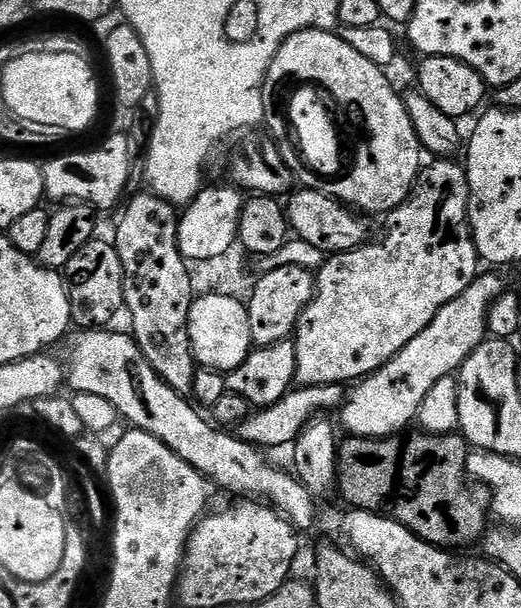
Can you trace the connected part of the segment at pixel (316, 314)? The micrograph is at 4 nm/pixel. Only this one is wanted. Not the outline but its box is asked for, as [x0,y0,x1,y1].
[293,160,479,386]

